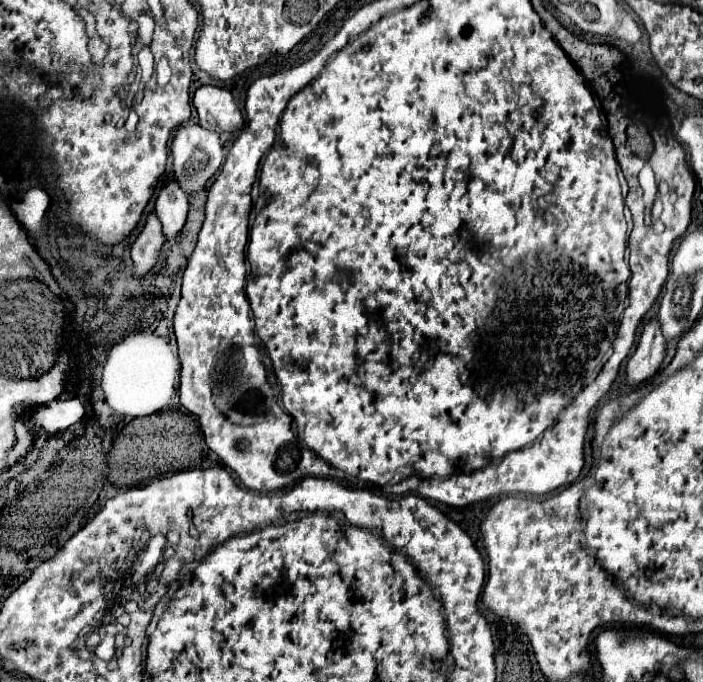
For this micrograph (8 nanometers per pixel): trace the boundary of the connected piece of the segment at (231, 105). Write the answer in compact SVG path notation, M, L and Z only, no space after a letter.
M201 86L193 96L199 124L211 132L237 132L243 128L243 116L229 90L219 86Z

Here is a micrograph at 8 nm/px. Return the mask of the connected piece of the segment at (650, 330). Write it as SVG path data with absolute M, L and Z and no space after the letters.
M651 320L651 324L647 324L643 328L637 350L633 352L633 356L627 362L627 370L625 370L627 384L637 386L643 380L651 378L659 370L663 358L665 358L665 338L661 334L659 322Z

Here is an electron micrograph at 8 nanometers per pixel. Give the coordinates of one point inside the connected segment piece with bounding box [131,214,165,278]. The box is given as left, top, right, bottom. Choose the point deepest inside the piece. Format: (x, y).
(145, 250)

